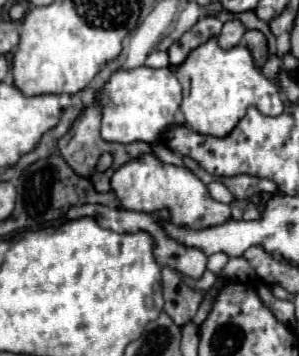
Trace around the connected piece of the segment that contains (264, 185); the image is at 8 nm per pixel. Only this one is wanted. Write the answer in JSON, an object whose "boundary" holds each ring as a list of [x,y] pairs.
{"boundary":[[[235,175],[235,177],[219,177],[221,181],[237,199],[249,199],[257,193],[275,193],[277,185],[269,179],[251,177],[251,175]]]}

